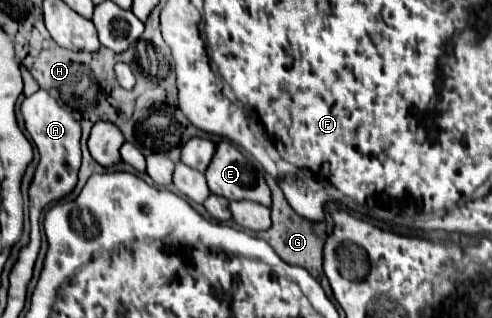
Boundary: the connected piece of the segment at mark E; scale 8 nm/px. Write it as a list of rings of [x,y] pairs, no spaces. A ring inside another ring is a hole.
[[[220,141],[216,145],[216,153],[214,153],[214,159],[212,163],[208,165],[206,169],[206,181],[208,181],[208,187],[214,195],[222,195],[230,201],[254,201],[254,203],[260,203],[264,207],[270,207],[272,205],[272,199],[270,199],[270,189],[264,181],[264,173],[262,169],[256,169],[232,143],[228,141]]]

